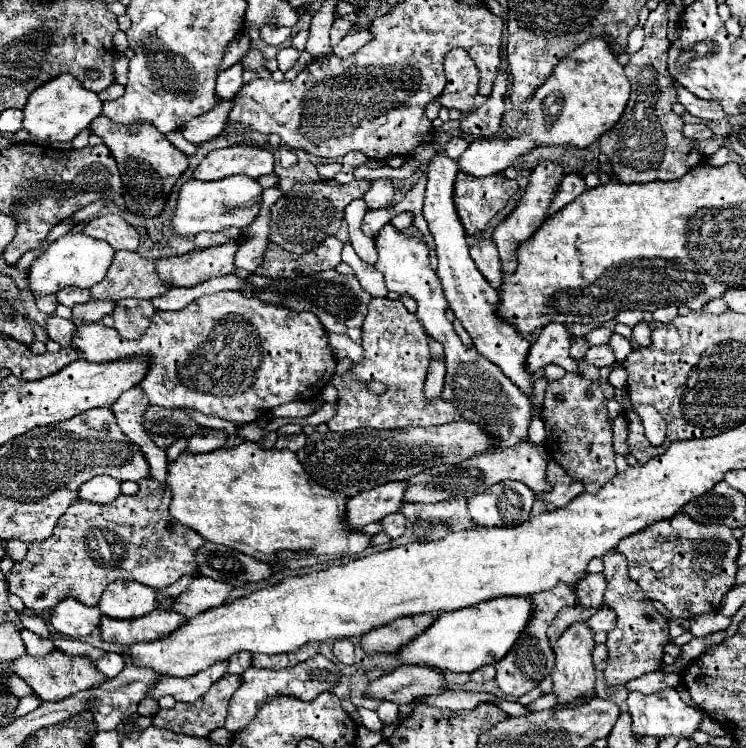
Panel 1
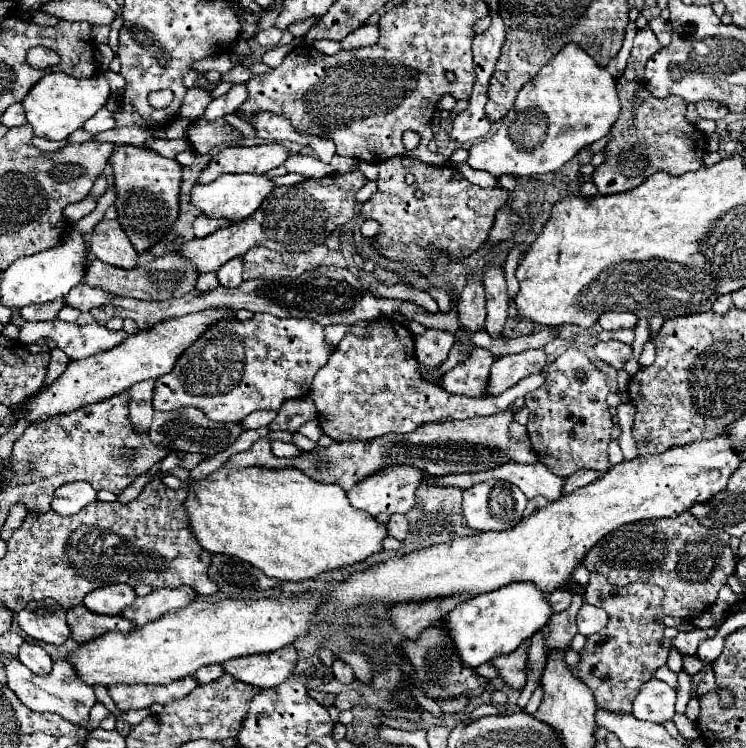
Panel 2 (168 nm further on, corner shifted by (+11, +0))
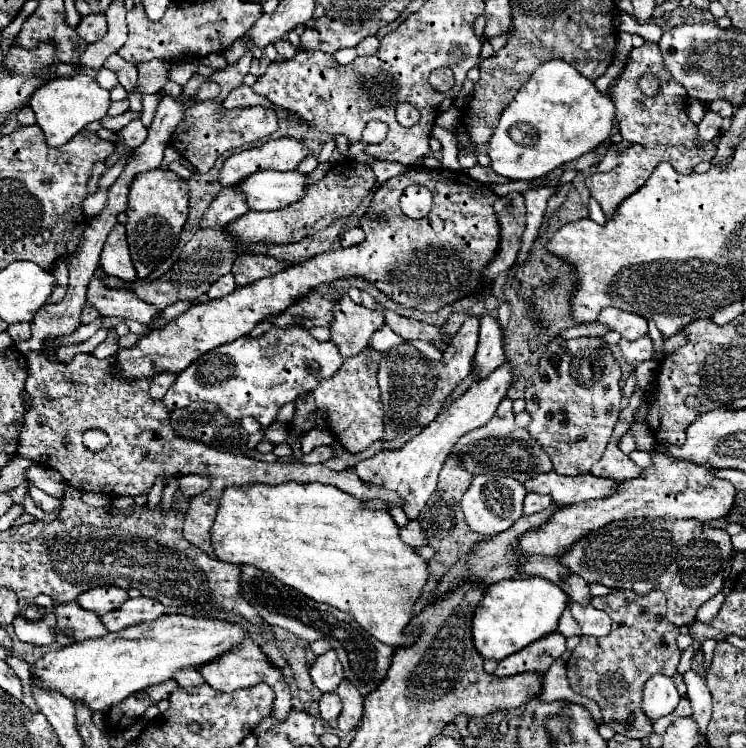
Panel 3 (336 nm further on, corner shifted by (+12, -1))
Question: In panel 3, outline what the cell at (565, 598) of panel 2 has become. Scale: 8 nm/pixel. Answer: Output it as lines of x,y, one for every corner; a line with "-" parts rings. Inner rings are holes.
566,608
566,612
560,618
560,632
564,636
582,636
582,630
580,630
578,622
572,618
572,614
568,612
568,608

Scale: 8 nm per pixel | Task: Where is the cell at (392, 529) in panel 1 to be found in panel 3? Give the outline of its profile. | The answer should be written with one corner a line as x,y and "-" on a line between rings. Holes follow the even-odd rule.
410,520
408,526
400,528
400,538
402,538
408,546
414,546
414,548
420,548
420,546
426,546
426,544
428,544
428,538
426,538
426,534
422,532
418,520

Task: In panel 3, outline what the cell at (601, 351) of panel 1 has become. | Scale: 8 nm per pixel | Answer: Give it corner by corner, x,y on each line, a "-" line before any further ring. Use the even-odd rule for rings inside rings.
650,336
638,338
638,340
634,340
634,342
630,342
630,340
620,340
618,346
620,346
622,356
624,356
630,364
634,364
634,366
640,364
640,362
644,362
644,360
652,360
654,354
656,354

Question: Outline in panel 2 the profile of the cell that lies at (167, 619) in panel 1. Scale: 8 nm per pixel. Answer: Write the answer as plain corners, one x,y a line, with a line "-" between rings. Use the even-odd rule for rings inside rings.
79,605
77,609
71,609
67,613
69,613
71,637
81,645
89,643
89,641
93,641
109,631
129,633
131,629
135,629
135,623
125,619
123,615
117,615
117,617
97,615
97,613
91,613
89,609
85,609
83,605

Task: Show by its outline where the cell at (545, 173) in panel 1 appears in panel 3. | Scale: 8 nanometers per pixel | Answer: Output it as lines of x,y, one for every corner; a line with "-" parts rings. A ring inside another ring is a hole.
484,316
480,320
480,338
476,356
472,362
476,380
488,378
500,364
504,362
504,350
502,350
502,330
498,322
492,316

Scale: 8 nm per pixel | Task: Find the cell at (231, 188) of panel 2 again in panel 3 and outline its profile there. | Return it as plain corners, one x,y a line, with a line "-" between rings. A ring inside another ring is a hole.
264,170
238,184
248,198
250,210
278,210
290,206
306,196
306,186
306,174
298,170

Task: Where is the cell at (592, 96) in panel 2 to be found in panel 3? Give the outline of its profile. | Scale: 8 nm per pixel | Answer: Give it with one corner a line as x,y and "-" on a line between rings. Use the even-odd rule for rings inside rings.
562,60
542,64
504,108
488,142
492,170
510,180
536,180
558,166
580,158
610,138
614,102
600,94
574,66

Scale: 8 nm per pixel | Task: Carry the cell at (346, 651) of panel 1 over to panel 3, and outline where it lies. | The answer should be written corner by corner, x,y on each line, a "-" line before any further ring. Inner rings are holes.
342,680
336,694
340,696
340,702
342,702
342,712
338,716
338,730
348,732
348,730
358,728
364,714
360,692
348,680

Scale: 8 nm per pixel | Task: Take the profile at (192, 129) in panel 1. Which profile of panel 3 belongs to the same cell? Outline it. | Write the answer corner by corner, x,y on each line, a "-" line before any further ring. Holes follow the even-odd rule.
242,84
242,86
234,88
234,90
228,94
228,98
224,100
224,108
228,108
228,110
230,110
230,108
238,108
238,106
242,106
242,108
246,108
246,106
272,108
272,102
268,102
268,98
256,94
250,86

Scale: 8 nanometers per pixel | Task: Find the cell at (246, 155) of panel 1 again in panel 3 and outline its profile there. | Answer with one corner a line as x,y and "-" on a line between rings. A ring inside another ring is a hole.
278,138
268,140
258,148
244,150
240,154
230,156
220,170
222,186
236,186
244,178
260,170
294,170
306,156
308,146
296,138

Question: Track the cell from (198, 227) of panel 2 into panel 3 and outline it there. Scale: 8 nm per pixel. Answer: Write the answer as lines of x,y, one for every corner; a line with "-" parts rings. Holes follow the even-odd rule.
222,188
216,196
216,200
210,204
210,208
206,210
200,226
202,228
210,228
210,226
226,226
228,222
234,222
236,218
240,218
242,214
246,214
250,208
246,204
246,196
240,188

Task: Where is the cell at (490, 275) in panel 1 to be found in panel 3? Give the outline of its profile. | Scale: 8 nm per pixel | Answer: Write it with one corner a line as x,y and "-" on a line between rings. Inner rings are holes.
466,318
456,336
452,338
452,346
444,352
442,362
432,362
422,356
412,344
402,342
392,346
378,362
378,386
380,386
380,402
384,410
384,448
382,450
398,450
410,438
414,438
424,426
428,426
444,406
446,398
452,390
470,374
472,358
478,346
478,320

